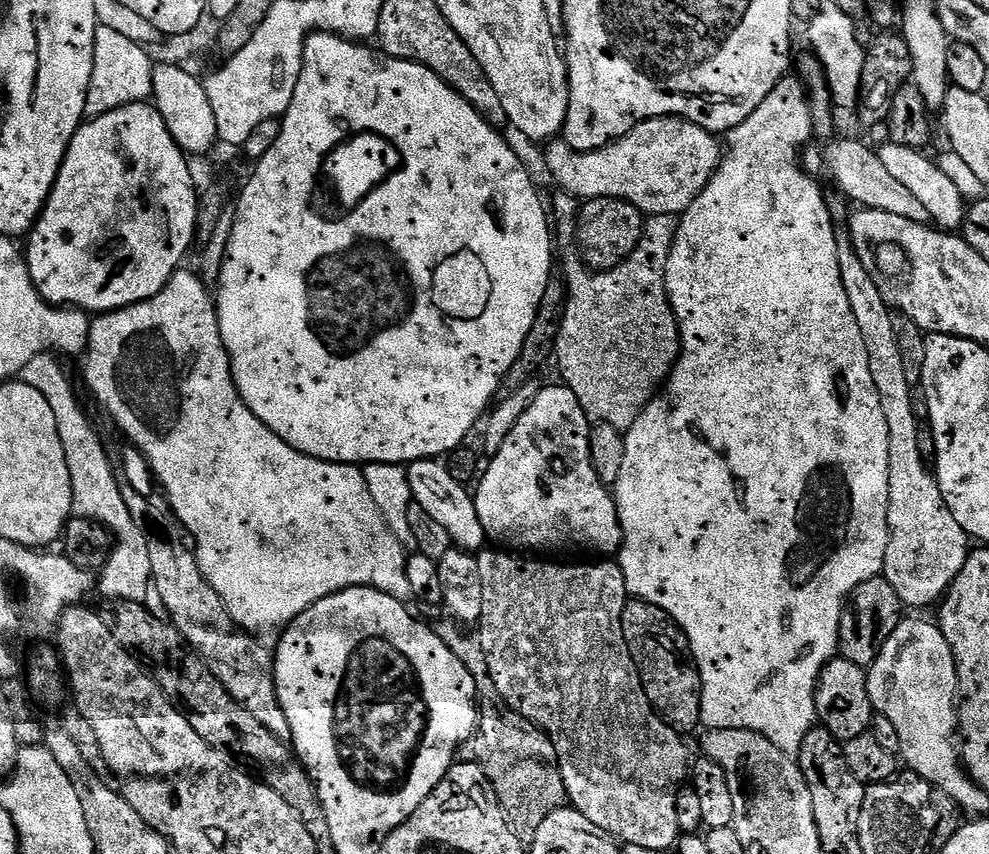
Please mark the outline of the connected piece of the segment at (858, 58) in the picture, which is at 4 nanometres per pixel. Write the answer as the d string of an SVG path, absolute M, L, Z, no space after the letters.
M831 2L821 3L814 18L806 24L808 40L812 43L811 51L824 67L832 102L837 109L855 109L860 99L860 83L866 48L863 43L860 45L860 40L856 37L856 24L857 21L853 17L838 10L838 6L834 6Z

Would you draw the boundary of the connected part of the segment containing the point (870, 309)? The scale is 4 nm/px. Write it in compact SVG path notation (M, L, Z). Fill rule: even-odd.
M838 239L838 266L842 270L842 286L846 286L846 298L850 298L850 310L854 310L862 343L866 345L870 374L878 390L882 415L886 417L886 431L890 433L888 545L882 575L894 586L894 594L898 594L905 609L924 608L927 604L935 605L958 578L962 566L966 566L970 538L958 526L954 514L950 514L933 469L918 450L918 430L922 424L916 421L916 408L912 405L914 385L906 382L906 369L894 335L893 309L884 301L882 290L870 278L866 266L862 266L851 239Z

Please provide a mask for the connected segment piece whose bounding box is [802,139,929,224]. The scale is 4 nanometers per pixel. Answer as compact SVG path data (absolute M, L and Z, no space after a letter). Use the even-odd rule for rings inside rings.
M835 140L828 142L833 144L825 146L824 156L812 147L803 153L802 164L809 173L817 174L816 172L825 168L829 178L836 183L835 191L860 208L873 208L886 214L898 214L898 218L910 218L919 224L929 223L926 206L922 206L922 202L918 202L918 197L910 194L908 187L902 186L902 182L897 182L888 173L886 166L882 166L882 158L875 147L867 148L860 140Z

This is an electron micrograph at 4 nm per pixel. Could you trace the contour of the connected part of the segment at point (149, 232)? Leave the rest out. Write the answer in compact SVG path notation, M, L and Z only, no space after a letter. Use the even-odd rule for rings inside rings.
M155 103L127 104L118 110L110 110L101 116L93 116L85 119L80 128L74 134L70 146L64 155L62 166L56 175L54 186L50 190L44 209L40 211L40 217L36 219L36 225L27 233L28 273L36 287L36 293L53 306L67 306L78 308L89 314L103 314L117 312L119 308L125 308L131 304L137 304L143 300L154 298L170 282L170 278L181 267L184 255L188 247L193 247L196 239L196 201L198 199L198 187L192 181L192 168L188 165L189 157L174 142L162 114L156 108Z

